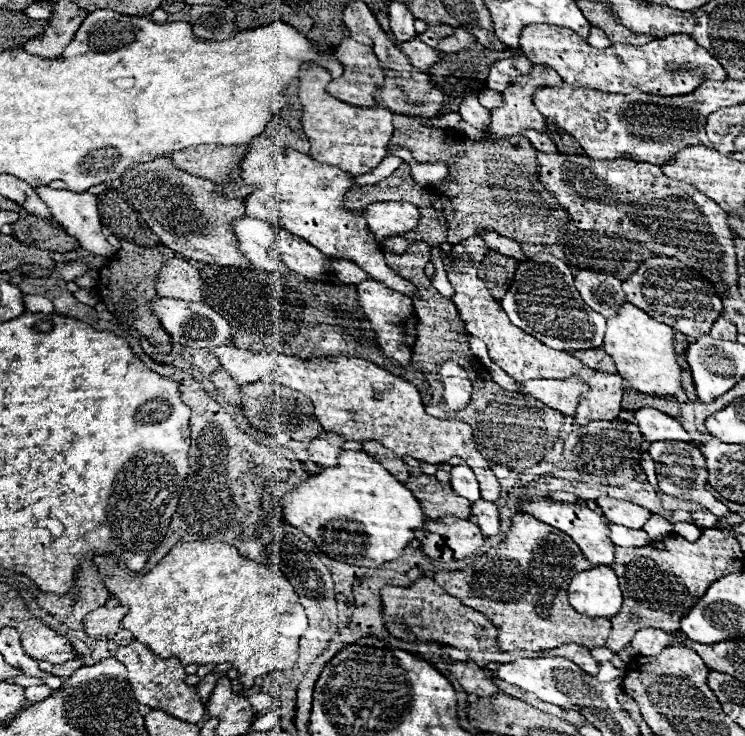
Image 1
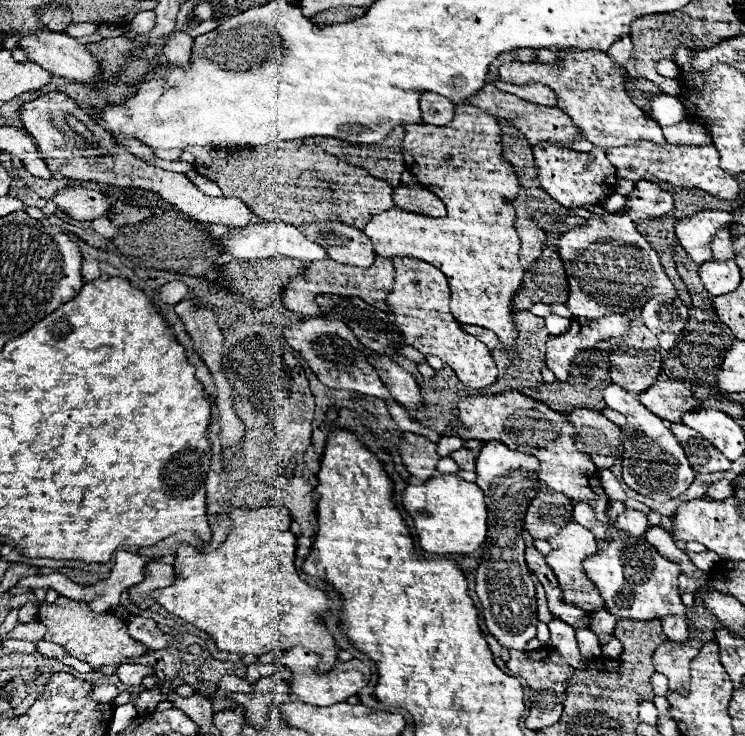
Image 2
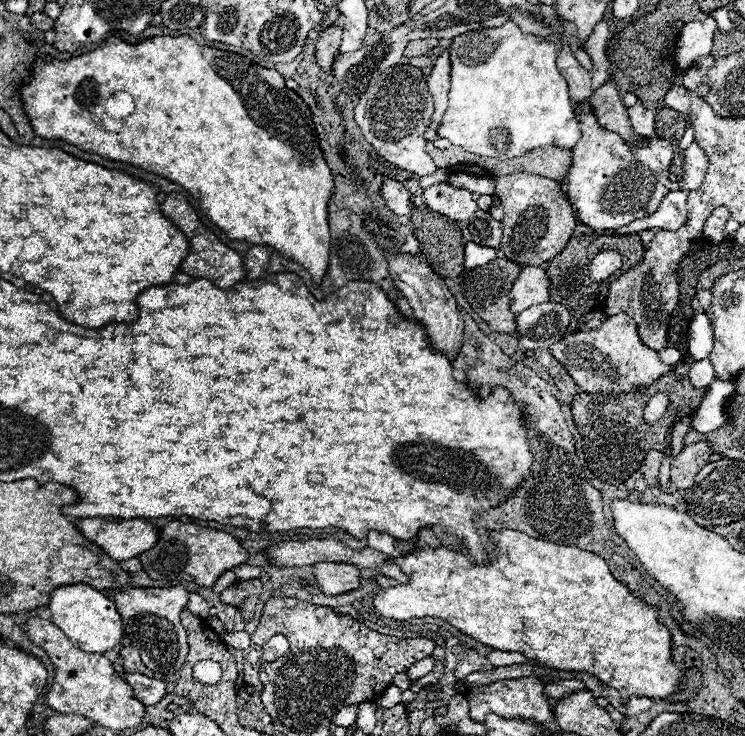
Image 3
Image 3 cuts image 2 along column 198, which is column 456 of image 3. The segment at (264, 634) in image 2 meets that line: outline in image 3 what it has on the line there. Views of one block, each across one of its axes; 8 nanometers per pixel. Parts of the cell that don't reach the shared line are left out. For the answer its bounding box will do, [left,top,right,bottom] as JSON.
[372,530,684,702]

